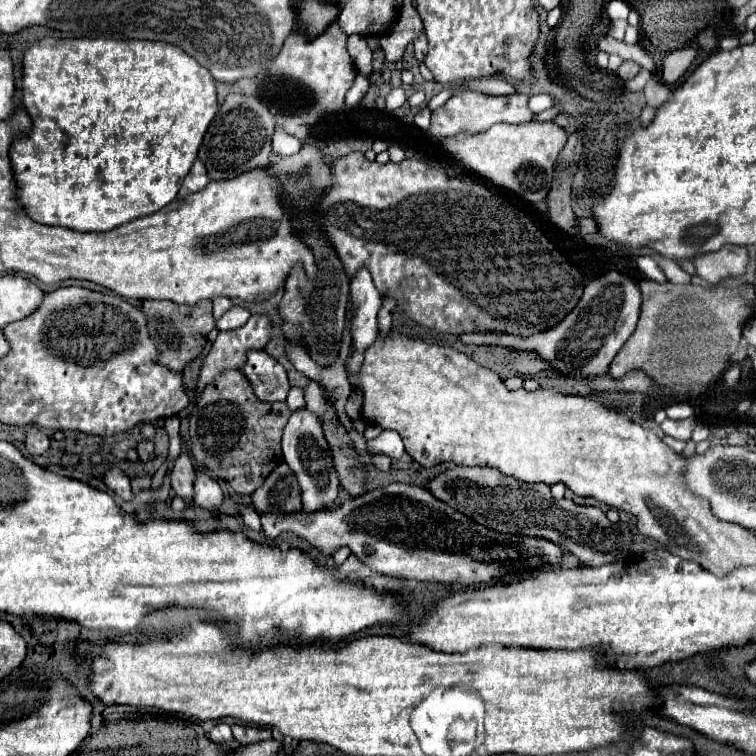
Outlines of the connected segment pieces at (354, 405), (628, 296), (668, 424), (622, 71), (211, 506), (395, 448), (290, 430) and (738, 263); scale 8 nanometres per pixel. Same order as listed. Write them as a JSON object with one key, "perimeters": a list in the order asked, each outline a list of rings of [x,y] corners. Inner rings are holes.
{"perimeters":[[[[352,386],[352,392],[350,392],[350,396],[348,396],[348,402],[346,402],[346,414],[352,418],[352,420],[356,420],[356,418],[360,418],[360,408],[362,408],[362,394],[358,392],[358,388],[356,386]]],[[[616,270],[606,272],[590,280],[584,288],[580,304],[560,322],[556,328],[542,332],[540,336],[530,336],[528,340],[516,340],[514,348],[536,350],[546,360],[552,360],[552,366],[572,378],[588,378],[608,372],[612,358],[618,354],[622,344],[634,332],[642,310],[642,292],[638,284]]],[[[666,418],[660,426],[662,426],[662,430],[664,430],[666,436],[672,436],[672,438],[676,438],[676,440],[690,440],[692,430],[694,430],[694,426],[696,426],[696,420],[694,420],[694,418],[688,418],[688,420],[678,420],[678,422],[674,422],[674,420],[668,420],[668,418]]],[[[624,62],[622,68],[618,68],[618,76],[622,80],[632,80],[640,70],[642,70],[640,64],[636,64],[636,62]]],[[[196,470],[196,480],[194,480],[194,504],[206,508],[206,510],[216,510],[216,506],[222,502],[222,490],[216,480],[212,480],[204,470]]],[[[384,430],[378,438],[368,440],[370,454],[386,454],[390,458],[400,458],[404,454],[404,444],[398,432]]],[[[298,408],[292,412],[284,428],[282,452],[284,452],[284,460],[290,464],[290,468],[298,478],[302,490],[302,502],[304,502],[302,510],[320,510],[332,506],[334,500],[338,498],[340,486],[336,480],[336,472],[332,472],[332,458],[328,452],[328,442],[324,440],[322,434],[322,424],[316,418],[316,414],[312,414],[308,408]]],[[[726,244],[716,252],[706,252],[702,256],[696,256],[692,262],[694,262],[696,274],[702,280],[716,284],[726,276],[742,276],[748,264],[748,254],[744,246]]]]}

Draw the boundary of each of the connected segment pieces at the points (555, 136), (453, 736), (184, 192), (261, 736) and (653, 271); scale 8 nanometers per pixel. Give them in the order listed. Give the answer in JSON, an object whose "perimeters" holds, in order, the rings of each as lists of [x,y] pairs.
{"perimeters":[[[[528,122],[528,124],[496,124],[480,136],[458,136],[454,140],[440,140],[444,150],[462,166],[488,178],[492,184],[508,188],[524,200],[536,204],[548,198],[552,186],[554,164],[566,146],[568,134],[556,122]]],[[[458,720],[452,724],[450,728],[450,740],[472,740],[474,738],[474,730],[470,730],[470,724]]],[[[196,160],[194,166],[192,166],[192,170],[188,172],[188,176],[182,182],[182,188],[178,192],[178,198],[184,198],[184,196],[188,196],[192,192],[202,190],[208,182],[210,182],[210,178],[208,178],[208,172],[206,172],[204,162],[202,160]]],[[[232,726],[232,732],[234,732],[234,738],[246,746],[246,744],[256,744],[256,742],[262,742],[262,740],[270,740],[272,734],[270,730],[266,728],[256,728],[256,726]]],[[[638,256],[636,258],[636,266],[640,268],[640,272],[646,276],[646,278],[654,278],[654,280],[666,280],[664,272],[658,268],[658,264],[650,258],[650,256]]]]}

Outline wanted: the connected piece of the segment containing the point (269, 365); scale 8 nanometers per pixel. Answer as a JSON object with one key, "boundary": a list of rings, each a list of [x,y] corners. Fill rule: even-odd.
{"boundary":[[[264,350],[248,352],[248,366],[244,368],[244,374],[262,402],[286,400],[290,390],[286,370],[278,360],[268,356]]]}

